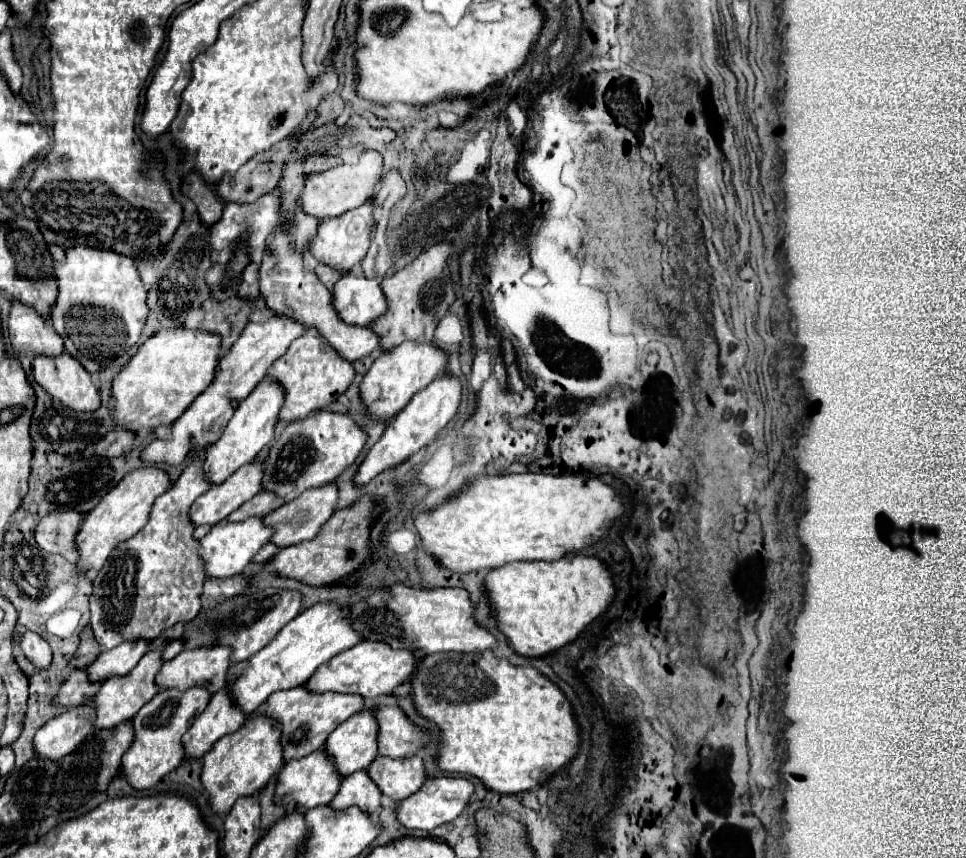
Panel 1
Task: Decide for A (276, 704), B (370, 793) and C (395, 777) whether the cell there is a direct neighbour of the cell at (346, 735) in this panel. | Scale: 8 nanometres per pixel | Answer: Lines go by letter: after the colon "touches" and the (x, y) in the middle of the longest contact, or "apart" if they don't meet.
A: touches (342, 722)
B: touches (355, 771)
C: touches (373, 761)

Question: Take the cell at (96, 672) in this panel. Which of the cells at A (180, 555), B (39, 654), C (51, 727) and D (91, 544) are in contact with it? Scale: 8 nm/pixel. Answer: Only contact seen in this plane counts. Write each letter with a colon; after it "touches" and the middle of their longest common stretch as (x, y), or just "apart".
A: touches (127, 641)
B: apart
C: apart
D: apart

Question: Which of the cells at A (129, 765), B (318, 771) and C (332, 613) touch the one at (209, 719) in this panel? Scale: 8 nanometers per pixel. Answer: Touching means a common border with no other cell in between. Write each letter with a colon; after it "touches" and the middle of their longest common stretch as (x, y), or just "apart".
A: touches (190, 726)
B: apart
C: touches (236, 704)

